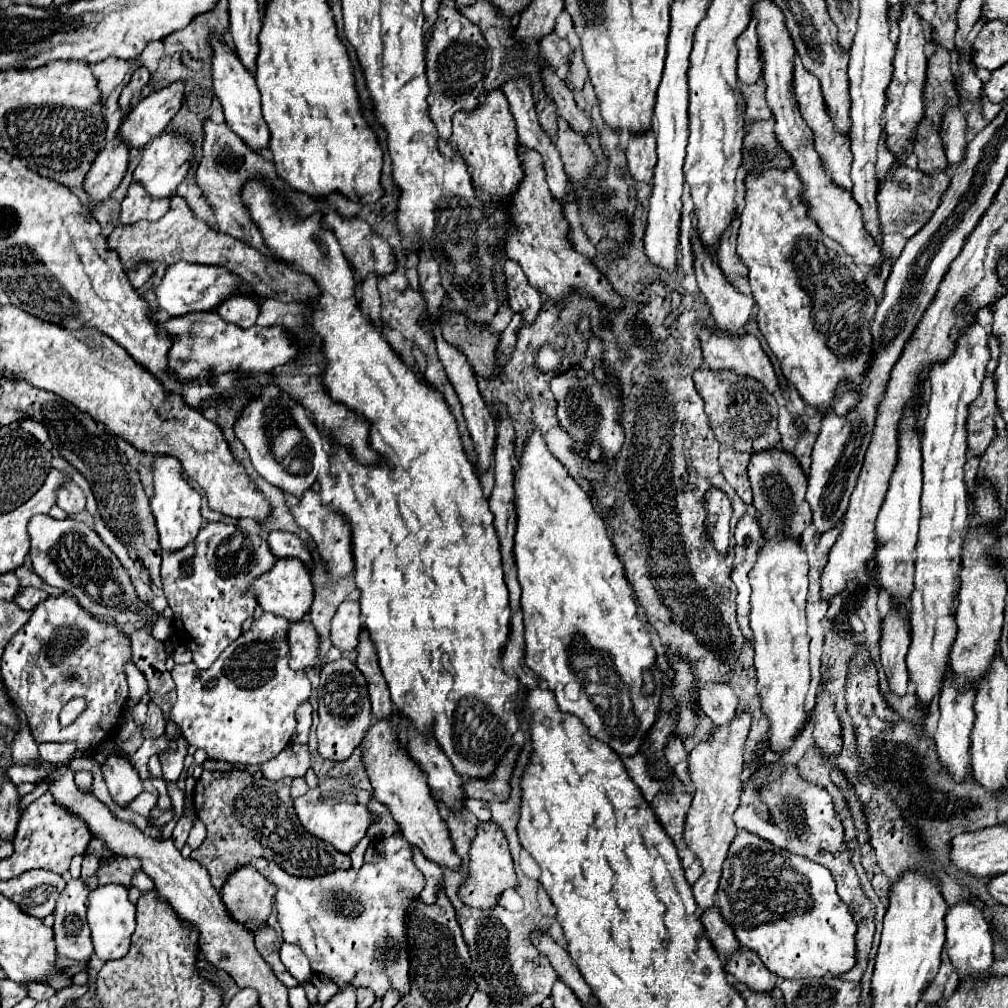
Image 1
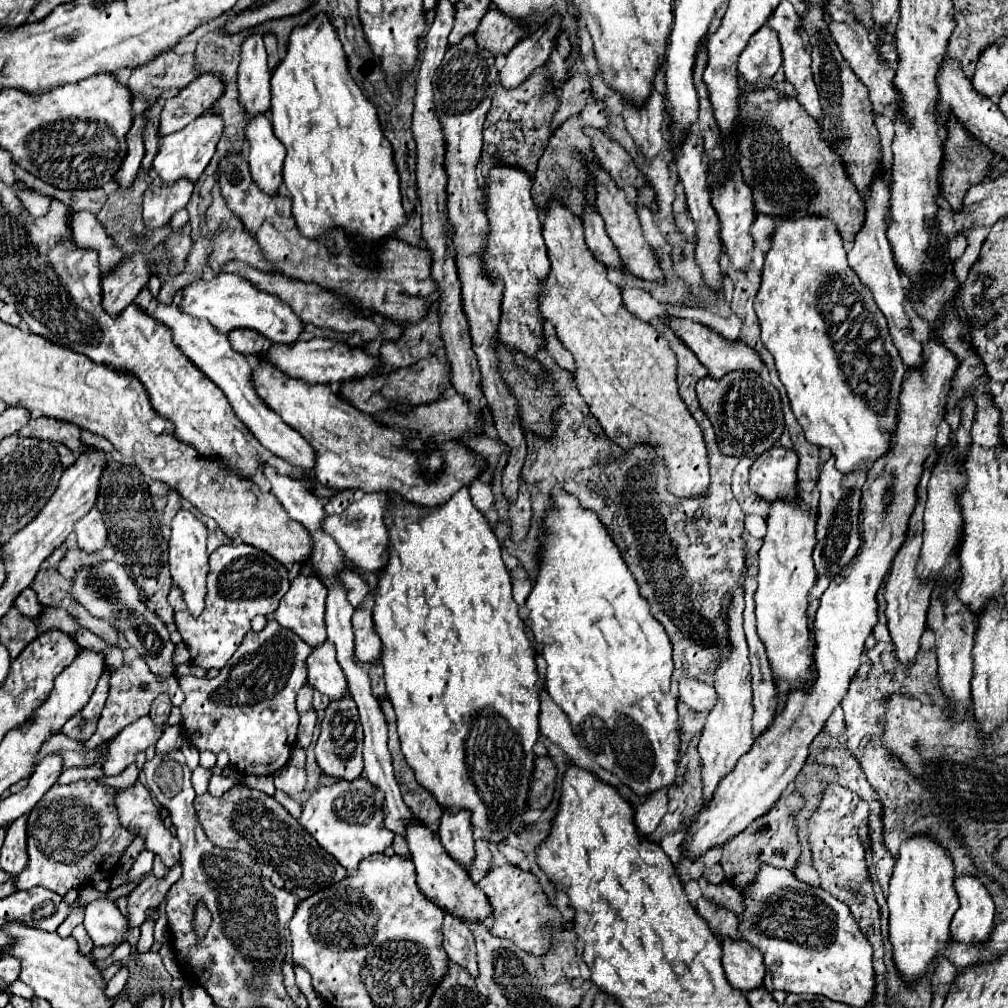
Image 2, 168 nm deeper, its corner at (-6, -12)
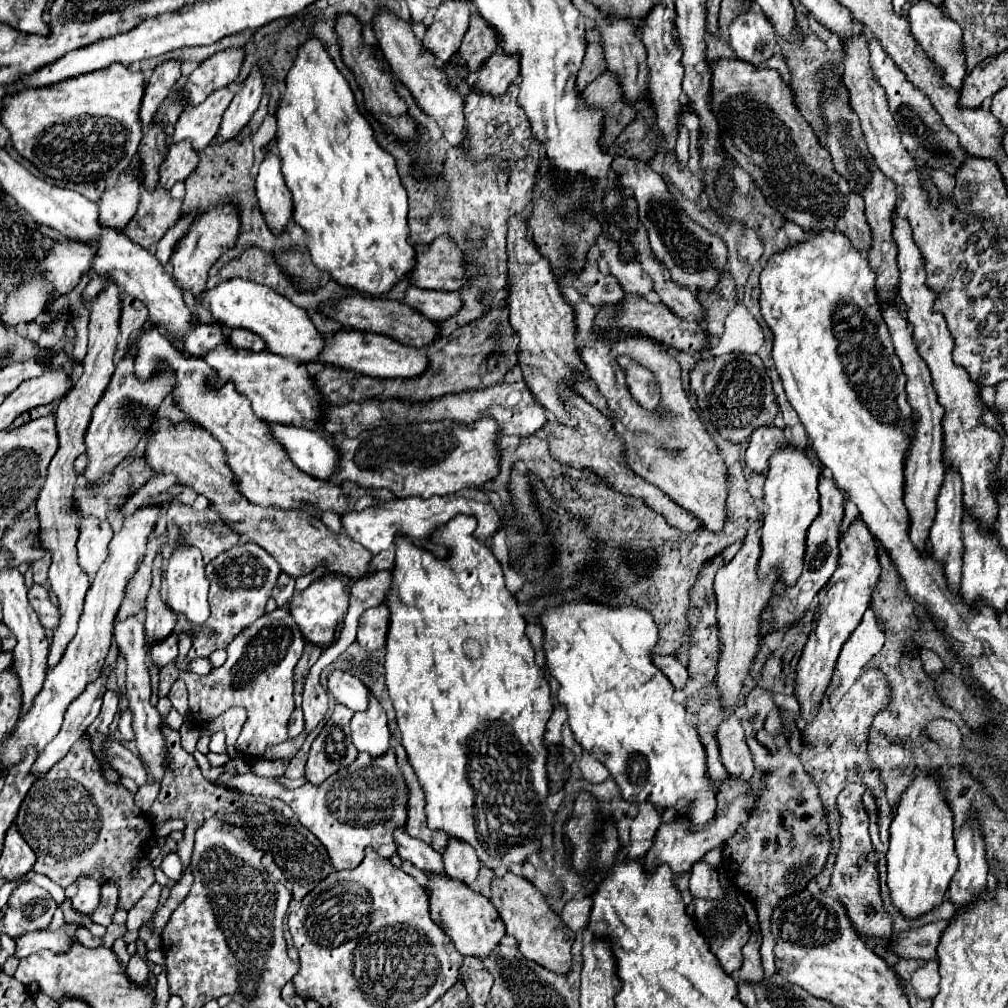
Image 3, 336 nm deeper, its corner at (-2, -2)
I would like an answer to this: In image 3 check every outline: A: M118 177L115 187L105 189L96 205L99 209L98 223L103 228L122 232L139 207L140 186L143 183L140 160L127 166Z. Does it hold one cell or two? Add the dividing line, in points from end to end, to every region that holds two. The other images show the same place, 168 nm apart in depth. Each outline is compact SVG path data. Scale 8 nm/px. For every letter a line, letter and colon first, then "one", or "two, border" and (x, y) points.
A: one

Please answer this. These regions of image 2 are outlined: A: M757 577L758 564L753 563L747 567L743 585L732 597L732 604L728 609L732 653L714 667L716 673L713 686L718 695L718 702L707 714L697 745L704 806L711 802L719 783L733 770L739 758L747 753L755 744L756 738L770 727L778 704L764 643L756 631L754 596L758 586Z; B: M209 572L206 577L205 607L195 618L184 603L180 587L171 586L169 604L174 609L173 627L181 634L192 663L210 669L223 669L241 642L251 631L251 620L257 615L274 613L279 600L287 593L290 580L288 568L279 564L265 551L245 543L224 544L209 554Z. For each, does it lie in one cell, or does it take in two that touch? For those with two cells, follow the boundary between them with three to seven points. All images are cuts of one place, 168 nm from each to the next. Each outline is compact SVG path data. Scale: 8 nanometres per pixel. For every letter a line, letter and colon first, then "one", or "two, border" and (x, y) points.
A: two, border (740, 590), (743, 594), (742, 626), (750, 664), (753, 706), (751, 732), (755, 738)
B: one

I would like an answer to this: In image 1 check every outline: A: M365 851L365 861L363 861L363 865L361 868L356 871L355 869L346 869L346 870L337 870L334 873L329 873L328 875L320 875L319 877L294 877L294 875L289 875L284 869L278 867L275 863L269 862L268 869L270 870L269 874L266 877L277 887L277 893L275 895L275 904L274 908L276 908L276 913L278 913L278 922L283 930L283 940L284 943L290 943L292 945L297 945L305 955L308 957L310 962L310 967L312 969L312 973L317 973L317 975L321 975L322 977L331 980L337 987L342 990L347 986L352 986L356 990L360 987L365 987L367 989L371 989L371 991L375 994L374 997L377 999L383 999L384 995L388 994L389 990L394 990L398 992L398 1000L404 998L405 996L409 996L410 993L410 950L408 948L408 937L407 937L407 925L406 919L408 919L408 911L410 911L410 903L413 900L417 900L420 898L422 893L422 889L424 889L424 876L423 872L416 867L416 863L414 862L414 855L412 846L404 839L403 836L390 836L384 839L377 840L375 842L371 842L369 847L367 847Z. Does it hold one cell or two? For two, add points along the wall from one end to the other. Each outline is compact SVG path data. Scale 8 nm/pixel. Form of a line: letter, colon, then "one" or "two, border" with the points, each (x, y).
A: one

